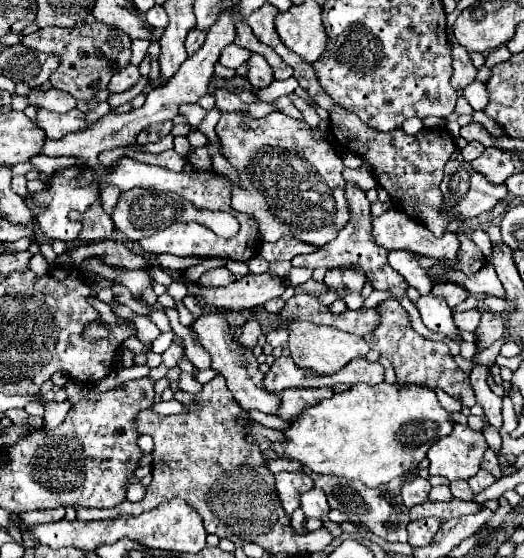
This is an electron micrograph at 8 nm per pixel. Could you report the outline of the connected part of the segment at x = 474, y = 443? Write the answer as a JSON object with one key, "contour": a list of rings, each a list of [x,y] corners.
{"contour":[[[454,424],[450,436],[440,438],[430,450],[430,474],[452,480],[468,480],[480,470],[480,460],[488,444],[482,432]]]}

